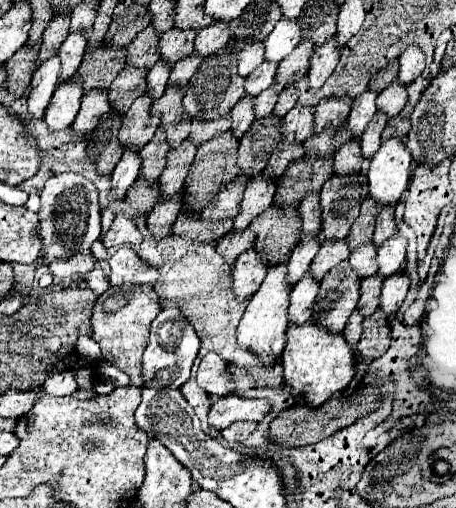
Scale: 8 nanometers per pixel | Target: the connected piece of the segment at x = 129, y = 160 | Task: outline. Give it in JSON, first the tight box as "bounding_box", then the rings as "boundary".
{"bounding_box":[113,151,141,197],"boundary":[[[125,151],[121,161],[117,163],[117,167],[113,169],[113,197],[125,197],[127,189],[133,185],[133,181],[137,179],[139,175],[139,169],[141,169],[141,155],[139,151]]]}

